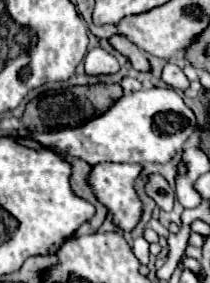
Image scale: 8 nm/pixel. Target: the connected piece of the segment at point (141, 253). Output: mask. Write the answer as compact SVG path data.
M136 238L132 246L134 256L140 260L140 264L148 264L148 242L144 238Z

